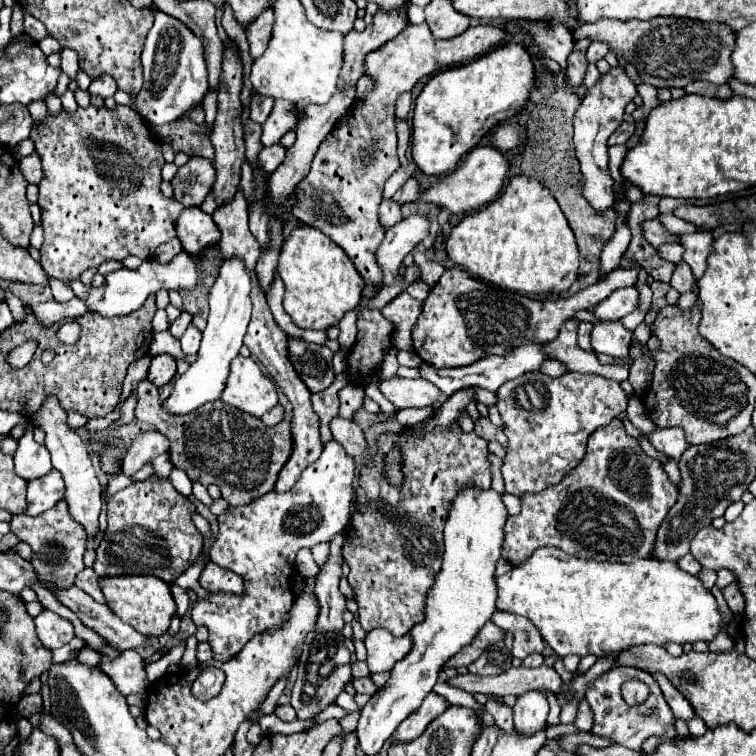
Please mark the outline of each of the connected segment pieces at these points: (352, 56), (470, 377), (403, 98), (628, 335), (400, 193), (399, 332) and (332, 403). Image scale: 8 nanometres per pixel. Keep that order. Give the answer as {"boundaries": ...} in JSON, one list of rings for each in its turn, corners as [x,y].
{"boundaries":[[[[378,11],[366,31],[350,31],[346,35],[346,65],[342,67],[340,83],[356,83],[366,69],[366,55],[394,39],[406,27],[406,23],[408,21],[398,19],[398,15],[382,15],[382,11]]],[[[526,343],[526,347],[516,347],[514,351],[510,351],[506,355],[488,355],[484,359],[478,359],[478,363],[472,363],[470,367],[436,369],[436,367],[430,367],[428,363],[422,363],[420,371],[422,371],[424,379],[434,383],[438,389],[442,389],[442,393],[446,397],[450,397],[452,393],[466,389],[466,387],[482,387],[482,389],[488,389],[488,391],[498,391],[498,387],[504,385],[510,379],[522,377],[528,371],[540,371],[542,363],[548,361],[548,359],[550,359],[550,355],[546,353],[544,343]]],[[[402,93],[396,101],[396,119],[404,121],[408,117],[408,113],[412,109],[412,95],[410,93]]],[[[600,321],[592,329],[592,349],[594,353],[606,353],[610,357],[628,357],[632,343],[632,331],[628,331],[620,321]]],[[[410,177],[392,197],[398,201],[398,203],[408,203],[408,201],[418,201],[420,195],[422,195],[422,187],[420,187],[420,181],[416,177]]],[[[406,291],[400,293],[396,299],[392,299],[386,307],[382,307],[382,313],[386,319],[390,319],[396,327],[394,331],[394,347],[396,349],[414,349],[412,345],[412,327],[422,311],[422,303],[414,297],[410,297]]],[[[346,373],[338,375],[338,377],[334,379],[334,383],[332,383],[326,391],[312,395],[312,407],[314,407],[314,411],[316,411],[318,417],[320,417],[320,425],[322,425],[322,427],[320,427],[320,435],[322,435],[322,441],[324,441],[324,443],[332,439],[332,433],[330,433],[330,429],[328,429],[328,423],[338,415],[338,391],[340,391],[344,385],[346,385]]]]}

